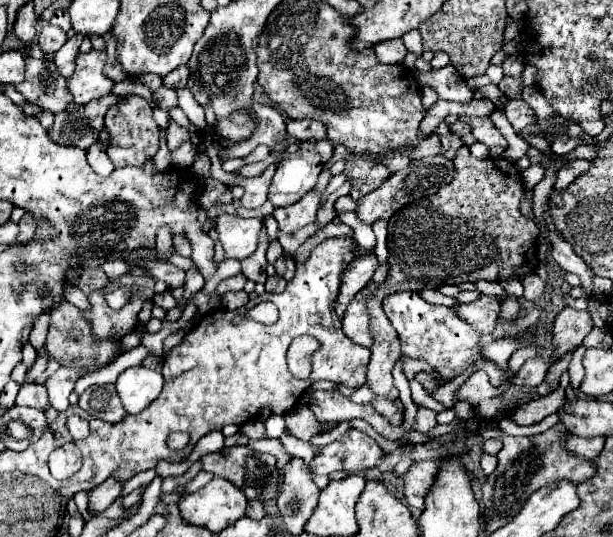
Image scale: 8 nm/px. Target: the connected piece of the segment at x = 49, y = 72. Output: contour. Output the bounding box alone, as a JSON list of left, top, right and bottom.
[16,55,72,113]

